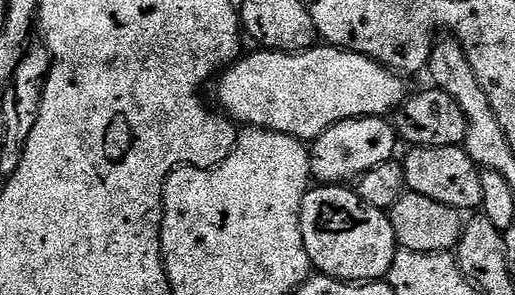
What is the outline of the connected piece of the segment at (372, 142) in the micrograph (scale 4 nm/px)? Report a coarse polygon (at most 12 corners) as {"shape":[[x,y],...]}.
{"shape":[[361,116],[310,148],[322,184],[361,178],[395,159],[389,119]]}

